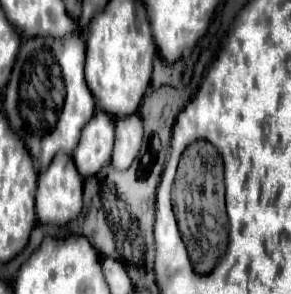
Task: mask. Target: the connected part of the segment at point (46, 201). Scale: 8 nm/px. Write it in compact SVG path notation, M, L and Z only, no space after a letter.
M55 155L51 165L39 175L37 199L35 199L35 213L39 223L43 225L65 225L73 221L81 213L81 193L83 193L83 179L77 175L75 163L69 155Z

